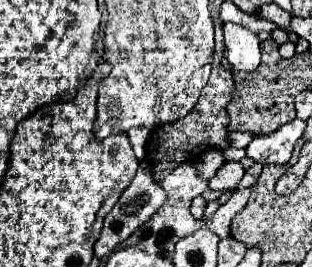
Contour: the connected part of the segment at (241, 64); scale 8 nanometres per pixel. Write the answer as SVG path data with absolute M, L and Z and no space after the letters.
M224 24L226 58L236 72L252 72L260 64L260 40L238 24Z

